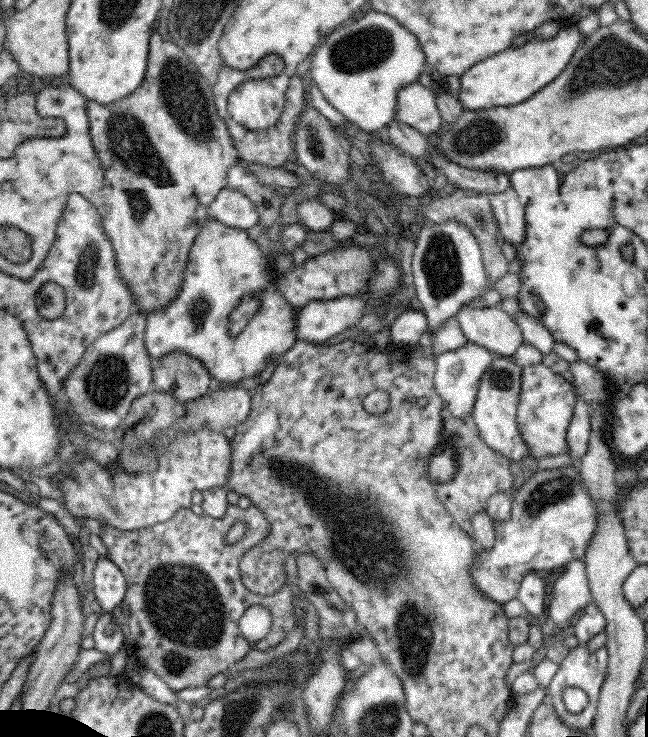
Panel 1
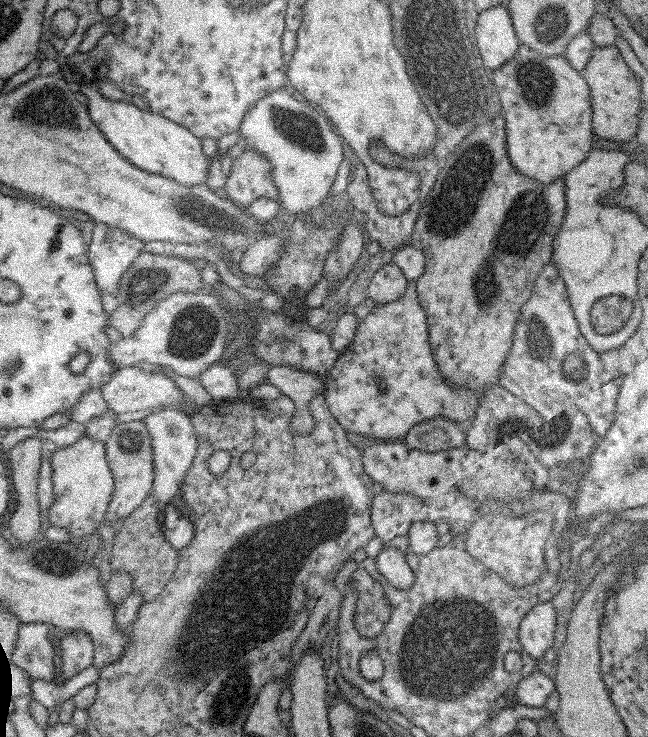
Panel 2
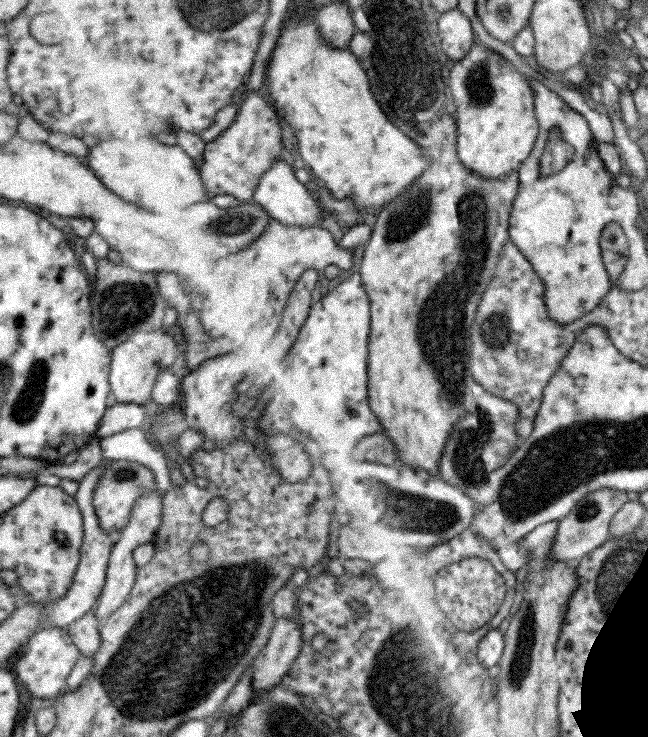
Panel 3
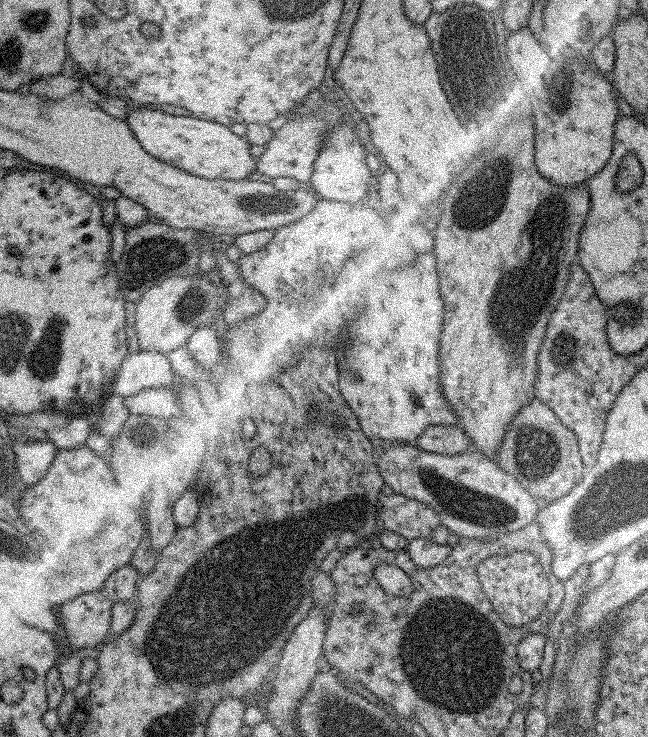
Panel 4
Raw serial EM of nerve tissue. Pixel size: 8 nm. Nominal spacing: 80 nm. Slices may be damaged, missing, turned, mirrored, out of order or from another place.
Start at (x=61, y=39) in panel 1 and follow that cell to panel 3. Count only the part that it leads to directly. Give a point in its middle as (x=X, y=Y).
(x=560, y=32)

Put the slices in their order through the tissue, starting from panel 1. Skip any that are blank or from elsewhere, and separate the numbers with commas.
1, 2, 4, 3

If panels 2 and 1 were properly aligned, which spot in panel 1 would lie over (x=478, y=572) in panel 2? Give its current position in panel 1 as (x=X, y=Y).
(x=161, y=535)

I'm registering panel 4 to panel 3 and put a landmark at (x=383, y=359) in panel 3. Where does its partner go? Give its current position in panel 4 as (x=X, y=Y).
(x=452, y=349)

